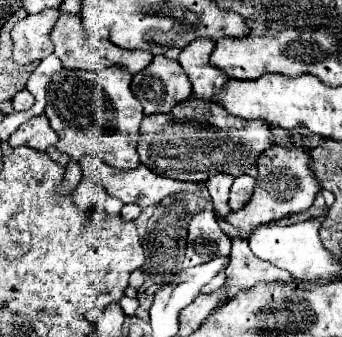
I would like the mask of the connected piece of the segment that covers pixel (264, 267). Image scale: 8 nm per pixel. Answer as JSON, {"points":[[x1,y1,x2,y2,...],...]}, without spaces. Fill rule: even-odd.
{"points":[[230,238,232,240,232,250,230,254,230,264,226,268,226,290,222,300,216,304,216,308,220,308,220,304,224,304,230,296,244,292,248,288,254,288,260,282,280,282,280,284,290,284,292,276,288,276,288,272,272,266,269,262,264,262,248,248,246,240,242,238]]}

